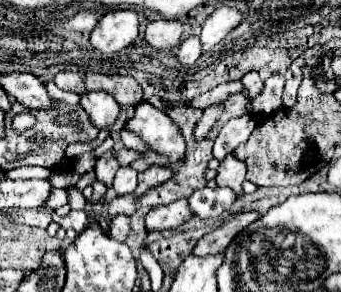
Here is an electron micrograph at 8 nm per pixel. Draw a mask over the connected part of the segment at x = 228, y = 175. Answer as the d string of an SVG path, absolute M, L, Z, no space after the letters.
M229 154L225 160L219 162L215 182L217 182L217 186L229 186L237 194L241 194L243 192L241 184L245 180L245 172L247 172L245 164L241 160L237 160L233 154Z

